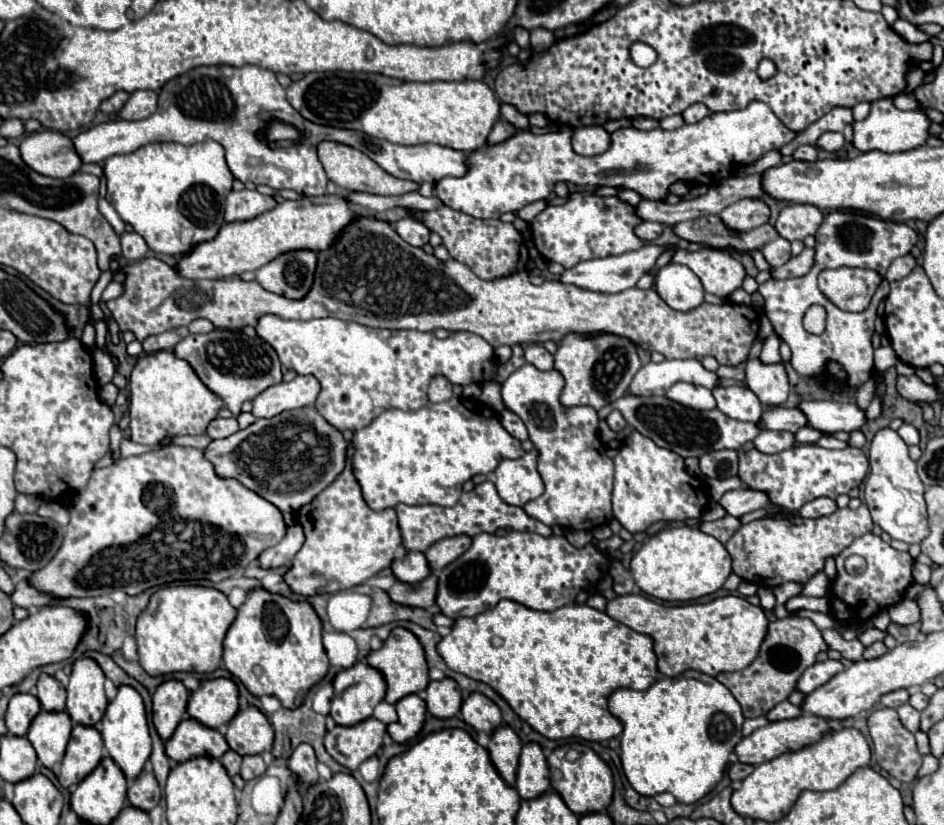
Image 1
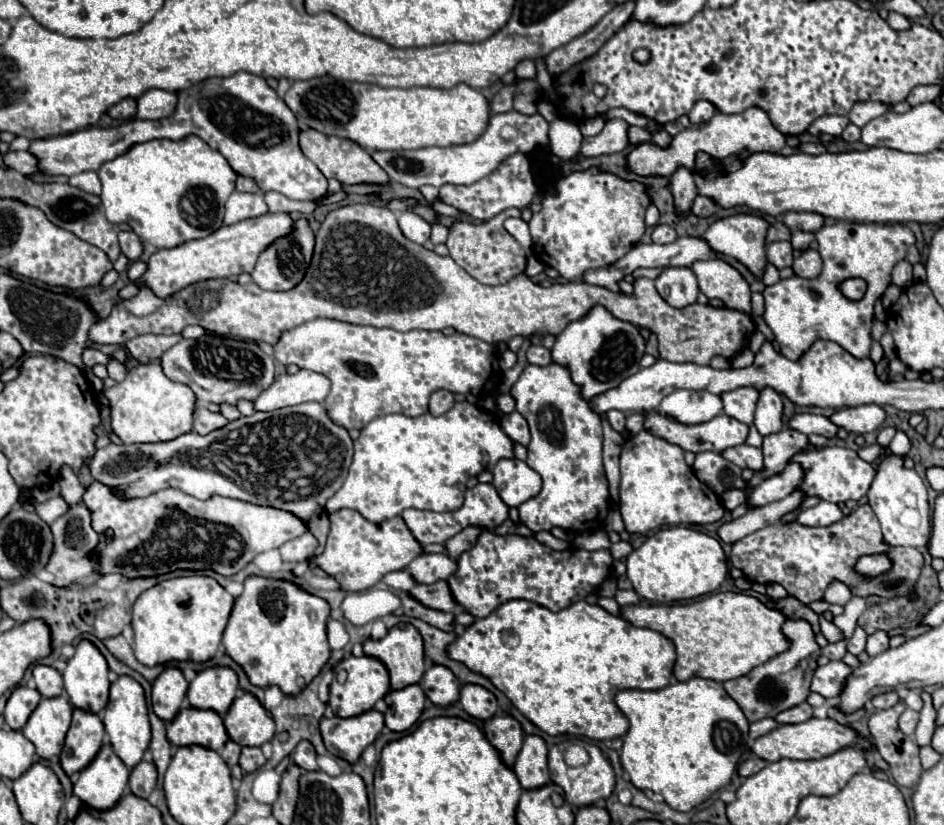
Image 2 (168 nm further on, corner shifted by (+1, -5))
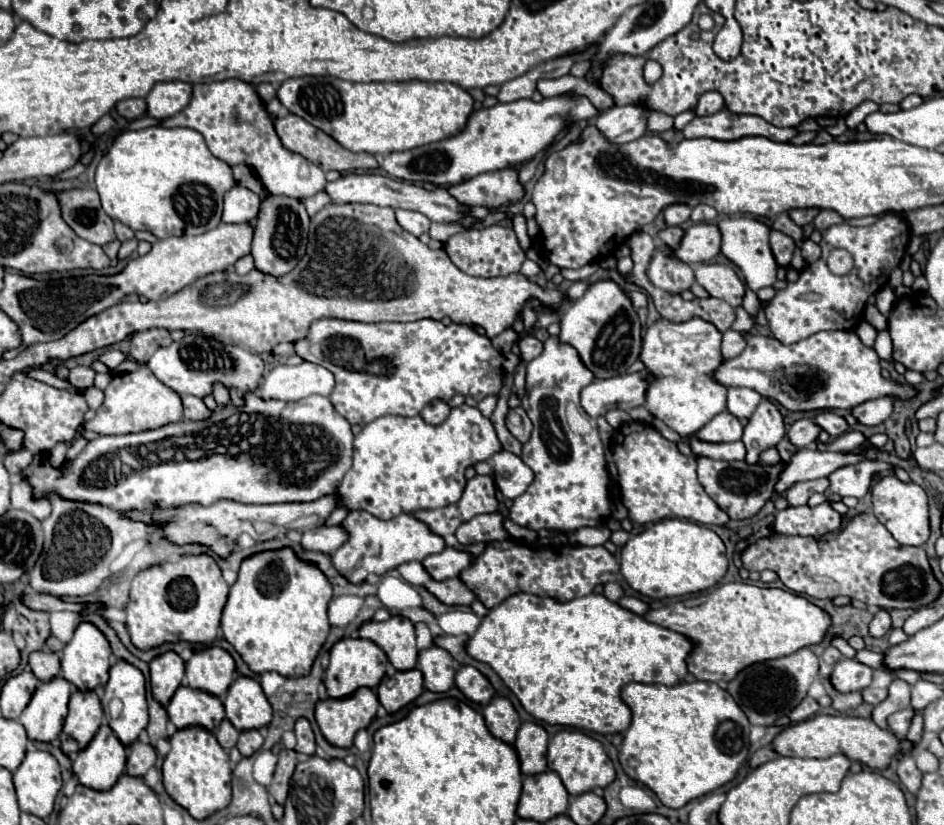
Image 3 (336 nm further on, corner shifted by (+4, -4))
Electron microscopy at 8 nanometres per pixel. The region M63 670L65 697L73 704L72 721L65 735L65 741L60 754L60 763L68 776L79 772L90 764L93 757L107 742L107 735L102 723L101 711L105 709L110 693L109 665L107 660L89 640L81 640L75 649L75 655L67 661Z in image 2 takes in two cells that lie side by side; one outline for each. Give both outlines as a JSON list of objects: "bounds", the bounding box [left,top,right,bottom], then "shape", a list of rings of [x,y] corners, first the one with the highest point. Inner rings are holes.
[{"bounds":[63,640,110,714],"shape":[[[81,640],[63,670],[65,697],[74,707],[101,714],[110,693],[109,665],[89,640]]]},{"bounds":[59,707,107,776],"shape":[[[74,707],[71,725],[59,756],[65,773],[71,776],[86,768],[105,742],[107,735],[101,714]]]}]

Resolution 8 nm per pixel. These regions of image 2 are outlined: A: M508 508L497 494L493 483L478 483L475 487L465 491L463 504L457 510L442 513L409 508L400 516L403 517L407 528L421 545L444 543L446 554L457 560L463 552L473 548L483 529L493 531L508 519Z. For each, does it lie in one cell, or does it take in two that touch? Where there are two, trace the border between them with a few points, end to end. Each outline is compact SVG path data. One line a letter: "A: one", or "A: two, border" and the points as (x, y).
A: two, border (483, 528), (481, 526), (464, 527), (443, 542)

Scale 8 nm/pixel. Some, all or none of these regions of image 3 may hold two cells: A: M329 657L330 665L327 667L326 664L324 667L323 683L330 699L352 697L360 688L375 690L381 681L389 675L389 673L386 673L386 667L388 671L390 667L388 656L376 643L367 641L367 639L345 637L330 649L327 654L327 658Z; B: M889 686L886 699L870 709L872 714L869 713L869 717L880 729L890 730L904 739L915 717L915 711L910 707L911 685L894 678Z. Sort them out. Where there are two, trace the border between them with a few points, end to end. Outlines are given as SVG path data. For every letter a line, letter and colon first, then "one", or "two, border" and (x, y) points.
A: one
B: two, border (909, 706), (896, 710), (886, 720), (889, 729)

